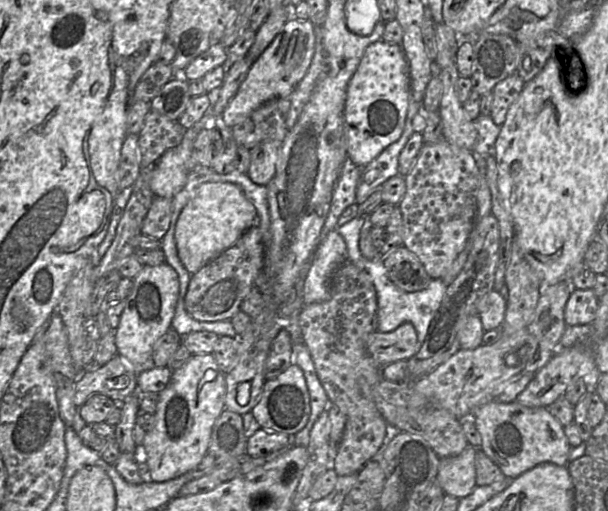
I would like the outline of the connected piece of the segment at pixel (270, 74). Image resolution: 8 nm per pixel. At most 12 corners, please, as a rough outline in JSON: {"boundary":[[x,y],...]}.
{"boundary":[[291,16],[222,113],[233,128],[288,98],[311,65],[316,26]]}

